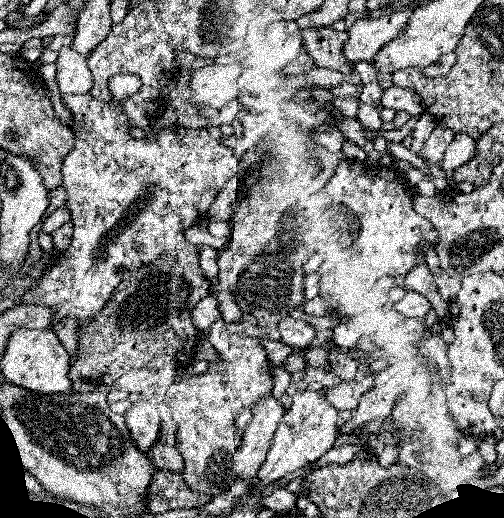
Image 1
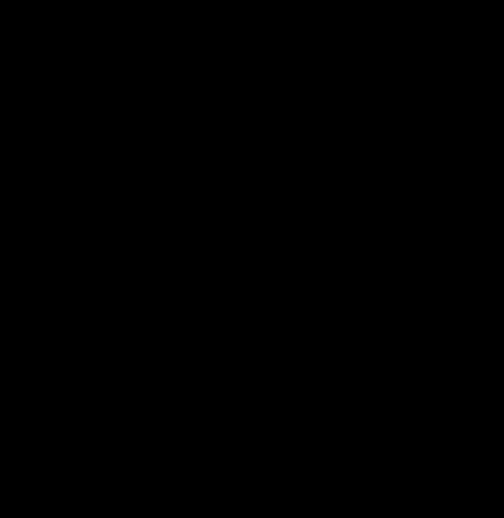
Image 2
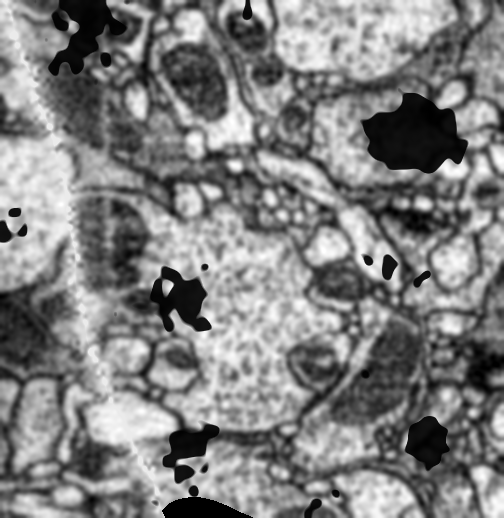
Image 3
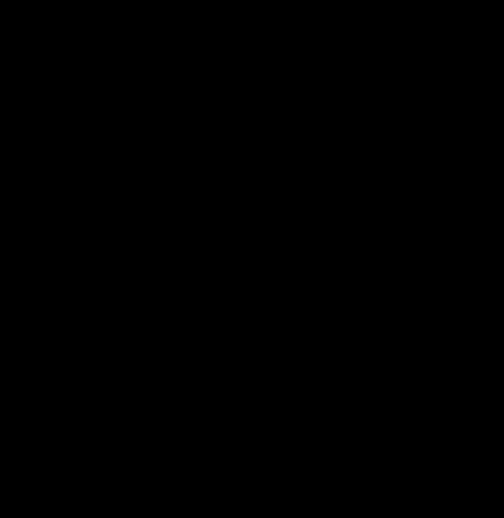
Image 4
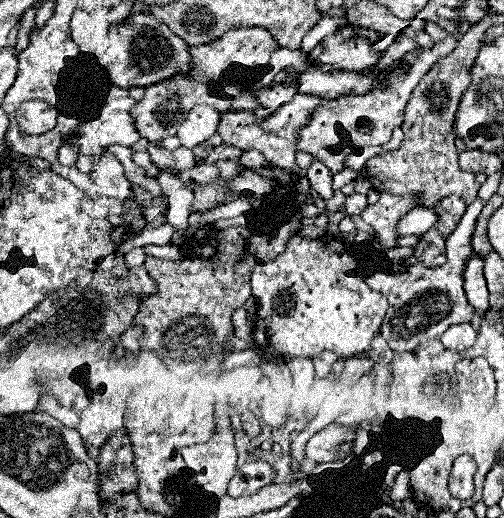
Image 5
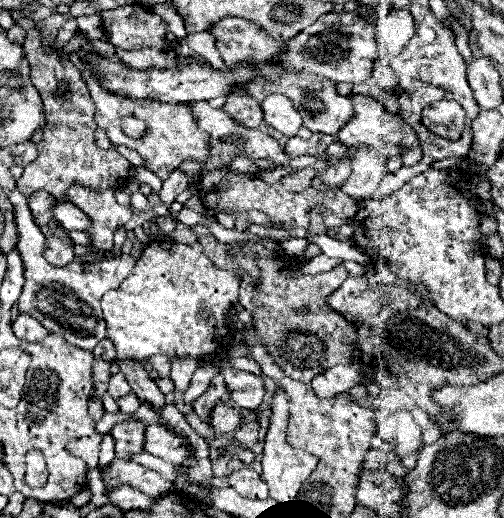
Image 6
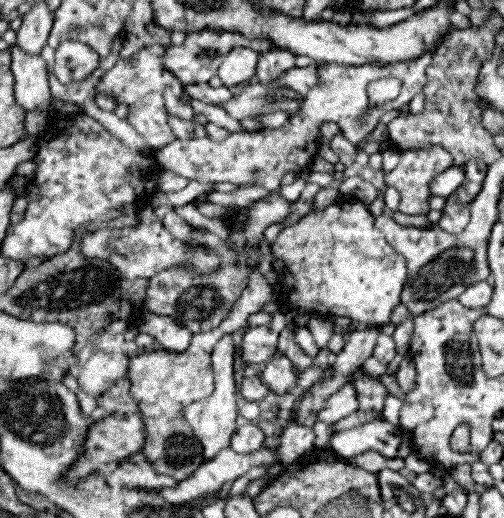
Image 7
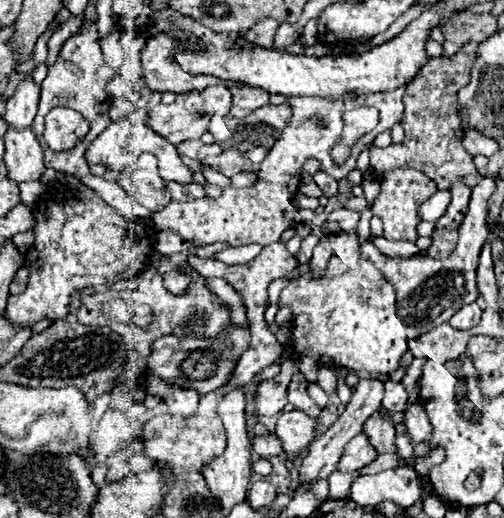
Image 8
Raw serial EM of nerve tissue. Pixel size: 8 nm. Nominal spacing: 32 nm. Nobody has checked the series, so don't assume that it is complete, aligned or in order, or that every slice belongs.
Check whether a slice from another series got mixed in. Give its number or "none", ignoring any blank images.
3

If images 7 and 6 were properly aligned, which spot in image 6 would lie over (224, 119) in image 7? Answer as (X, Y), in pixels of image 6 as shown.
(292, 167)

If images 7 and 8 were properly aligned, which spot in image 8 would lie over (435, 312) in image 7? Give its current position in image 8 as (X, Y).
(427, 337)

